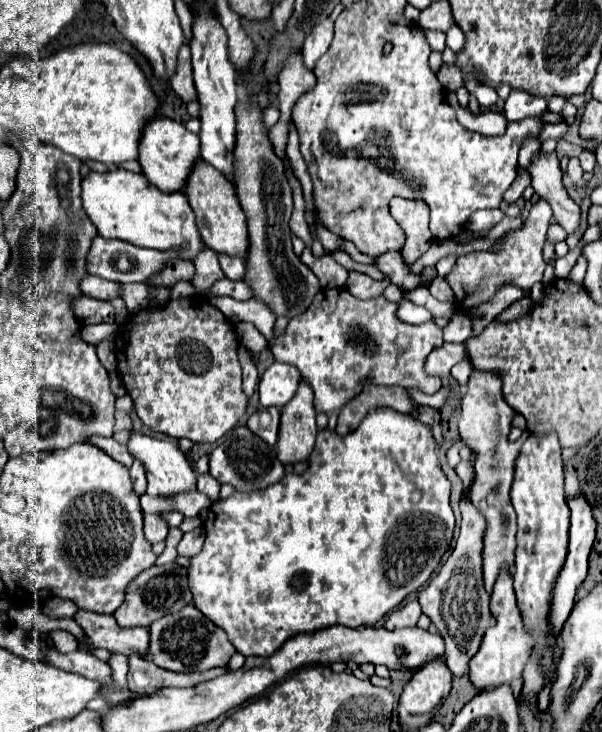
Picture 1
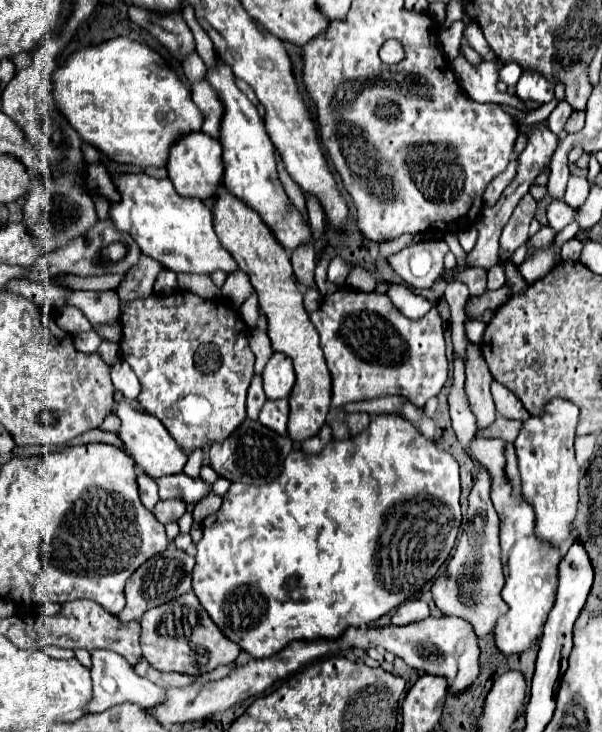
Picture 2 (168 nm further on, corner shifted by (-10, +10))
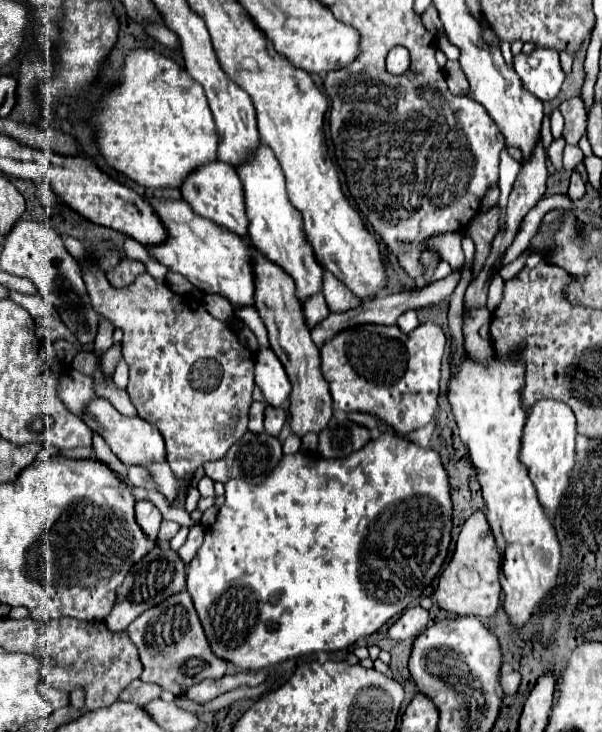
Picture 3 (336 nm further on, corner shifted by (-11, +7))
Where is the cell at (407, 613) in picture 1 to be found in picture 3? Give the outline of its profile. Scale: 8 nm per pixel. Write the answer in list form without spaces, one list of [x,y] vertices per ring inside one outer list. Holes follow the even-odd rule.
[[[409,607],[407,611],[401,613],[401,617],[389,627],[389,637],[393,641],[405,641],[411,637],[417,637],[429,623],[429,611],[423,607]]]

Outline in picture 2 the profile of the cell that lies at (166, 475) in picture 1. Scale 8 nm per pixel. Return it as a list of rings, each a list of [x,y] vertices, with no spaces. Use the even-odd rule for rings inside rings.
[[[128,402],[114,404],[114,412],[122,420],[122,426],[120,426],[118,434],[120,434],[122,442],[124,442],[124,450],[128,454],[132,452],[132,458],[134,458],[134,462],[136,462],[136,466],[140,470],[144,470],[152,478],[170,476],[170,474],[178,474],[178,472],[184,470],[184,466],[188,462],[188,456],[186,456],[184,448],[178,446],[178,442],[170,436],[166,426],[156,416],[140,412],[140,410],[132,408]]]

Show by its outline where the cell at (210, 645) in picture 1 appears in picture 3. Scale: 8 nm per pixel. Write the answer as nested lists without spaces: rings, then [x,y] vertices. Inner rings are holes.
[[[187,591],[175,593],[175,595],[167,597],[165,601],[161,601],[159,605],[147,609],[143,615],[139,615],[139,617],[127,627],[127,633],[129,633],[129,639],[133,641],[133,645],[137,647],[139,659],[141,659],[141,663],[143,663],[143,673],[139,675],[139,679],[145,681],[145,683],[155,683],[155,685],[159,685],[161,689],[171,691],[175,697],[185,695],[185,691],[187,691],[191,685],[201,683],[203,679],[219,679],[219,677],[223,677],[225,671],[227,671],[227,663],[225,663],[225,661],[219,661],[219,659],[211,653],[211,647],[207,645],[203,627],[201,627],[201,623],[199,623],[199,617],[197,617],[197,613],[195,613],[193,603],[191,603],[191,595],[189,595]]]

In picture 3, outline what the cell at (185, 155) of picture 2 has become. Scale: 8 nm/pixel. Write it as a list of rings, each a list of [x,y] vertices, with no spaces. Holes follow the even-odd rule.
[[[215,161],[211,165],[199,167],[197,173],[191,173],[191,177],[187,177],[187,181],[183,183],[181,189],[183,199],[193,207],[193,211],[209,221],[215,221],[215,225],[245,237],[247,235],[247,227],[249,227],[249,219],[245,213],[245,197],[243,197],[243,185],[241,179],[237,175],[237,171],[221,161]]]

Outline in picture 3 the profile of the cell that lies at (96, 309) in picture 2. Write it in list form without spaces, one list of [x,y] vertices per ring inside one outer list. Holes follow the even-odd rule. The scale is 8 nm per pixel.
[[[11,291],[9,293],[9,299],[13,303],[17,303],[19,307],[27,309],[27,313],[37,319],[37,317],[45,317],[45,315],[57,315],[55,309],[51,305],[47,305],[39,295],[25,295],[25,293],[19,293],[19,291]]]

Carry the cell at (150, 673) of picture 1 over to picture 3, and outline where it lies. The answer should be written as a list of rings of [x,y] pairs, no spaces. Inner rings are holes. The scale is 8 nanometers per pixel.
[[[135,679],[135,681],[133,681],[133,683],[131,683],[131,685],[129,685],[121,695],[119,695],[119,699],[143,707],[143,705],[147,705],[149,701],[157,699],[159,693],[161,693],[161,691],[159,691],[157,685],[145,685],[143,681]]]

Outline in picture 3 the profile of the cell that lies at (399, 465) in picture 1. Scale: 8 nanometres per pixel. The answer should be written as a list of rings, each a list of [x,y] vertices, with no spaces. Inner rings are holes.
[[[393,431],[381,433],[377,441],[369,441],[367,447],[351,453],[345,459],[323,459],[319,455],[299,451],[295,455],[283,455],[279,465],[267,475],[267,479],[257,485],[243,479],[227,481],[225,505],[219,509],[217,521],[205,529],[203,545],[199,547],[195,559],[189,563],[187,571],[187,591],[193,599],[211,651],[239,671],[259,671],[305,653],[339,651],[353,645],[361,637],[373,635],[391,617],[415,605],[425,587],[429,587],[433,577],[439,573],[451,541],[451,513],[453,509],[449,495],[449,477],[441,465],[439,453],[421,449],[407,439],[401,439]]]

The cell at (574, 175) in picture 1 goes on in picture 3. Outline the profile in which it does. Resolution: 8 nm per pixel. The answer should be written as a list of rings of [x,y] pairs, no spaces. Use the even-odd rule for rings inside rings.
[[[565,145],[565,151],[563,151],[563,167],[571,171],[581,161],[583,161],[583,151],[577,145]]]

